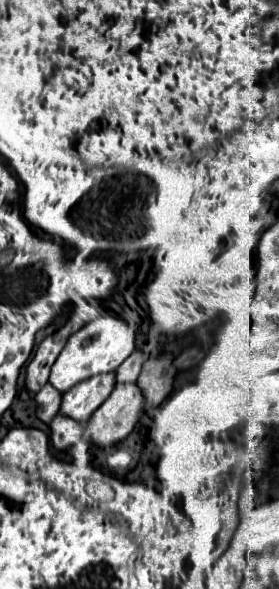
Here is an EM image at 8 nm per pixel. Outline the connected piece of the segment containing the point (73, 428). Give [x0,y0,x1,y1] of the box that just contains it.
[50,414,84,450]

